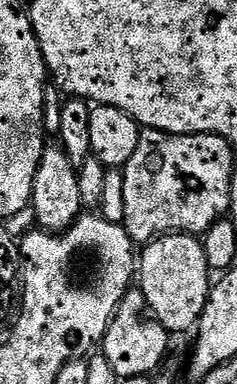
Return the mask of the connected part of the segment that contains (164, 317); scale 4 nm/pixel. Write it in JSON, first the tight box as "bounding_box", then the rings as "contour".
{"bounding_box":[138,235,212,334],"contour":[[[161,235],[143,250],[138,258],[138,286],[152,314],[170,334],[193,331],[199,325],[212,287],[203,243],[193,235]]]}

